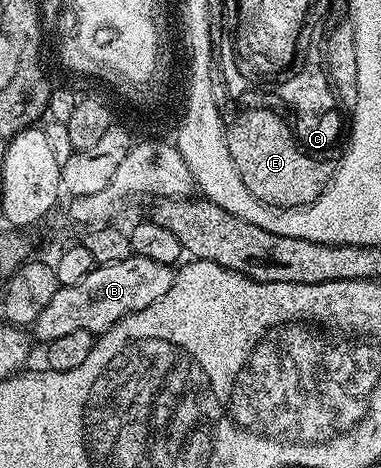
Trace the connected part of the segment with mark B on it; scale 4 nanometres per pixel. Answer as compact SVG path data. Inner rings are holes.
M135 254L122 262L96 266L76 285L60 287L54 298L50 298L46 310L42 310L42 314L38 314L36 319L35 339L47 342L54 338L62 338L74 330L102 333L114 327L131 312L146 310L150 302L158 302L158 298L162 298L162 294L166 294L166 290L172 288L175 277L173 265L153 262L150 258L142 258Z

